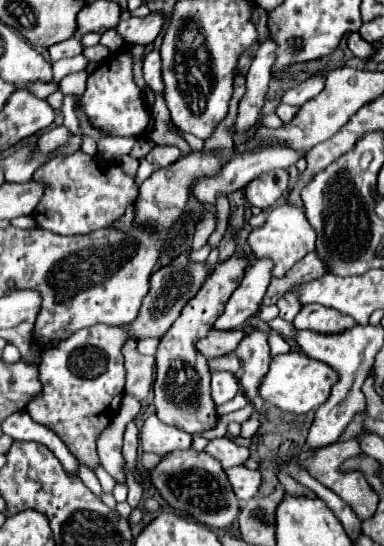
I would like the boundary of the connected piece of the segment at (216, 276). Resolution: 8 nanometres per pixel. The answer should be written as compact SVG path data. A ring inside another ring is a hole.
M233 253L229 259L223 263L217 263L215 269L211 271L209 279L205 279L205 287L197 291L193 299L183 307L179 319L173 323L173 327L163 335L159 349L157 349L157 377L155 377L155 415L173 427L179 427L181 431L187 431L189 435L203 433L207 429L213 429L217 425L217 411L215 403L211 399L211 389L209 389L209 367L207 359L195 349L197 339L205 337L211 329L217 317L221 315L227 299L235 291L235 287L241 283L245 271L249 267L249 259L245 255Z

